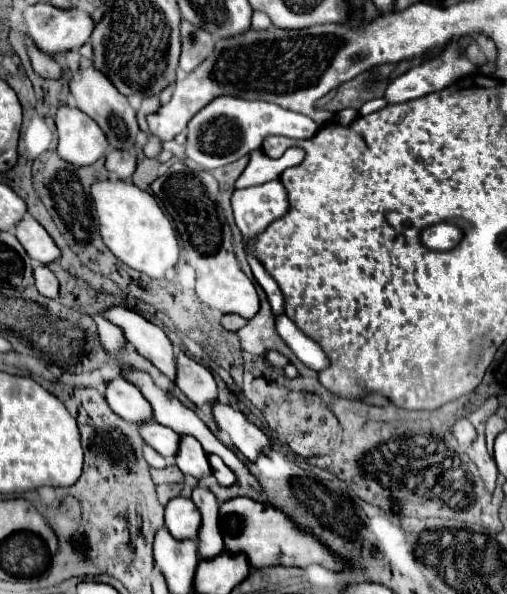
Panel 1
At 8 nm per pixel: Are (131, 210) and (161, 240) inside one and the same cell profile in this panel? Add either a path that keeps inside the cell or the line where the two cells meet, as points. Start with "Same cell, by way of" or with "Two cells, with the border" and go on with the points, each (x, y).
Same cell, by way of (148, 236)

